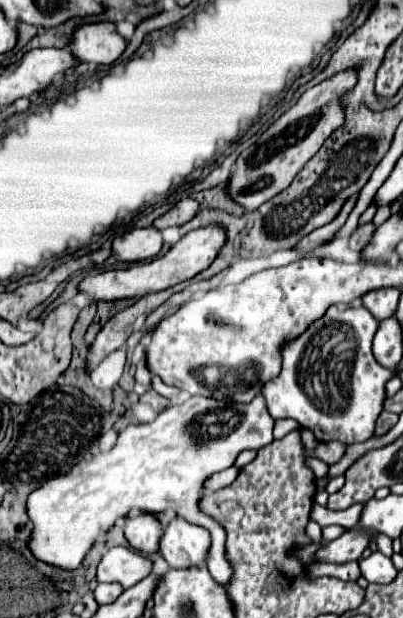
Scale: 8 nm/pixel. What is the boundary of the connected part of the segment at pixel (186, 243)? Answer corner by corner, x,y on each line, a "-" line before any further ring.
207,224
207,226
201,226
197,230
187,232
167,254
153,258
151,262
139,262
139,264
133,264
129,268
109,270
109,272
101,272
101,274
83,278
79,290
83,294
93,296
95,300
107,300
107,302
123,300
123,298
141,298
141,296
147,296
151,292
159,292
159,290
165,290
169,286
179,284
179,282
191,280
195,274
205,270
217,258
219,250
223,248
225,242
227,242
225,228
221,224

